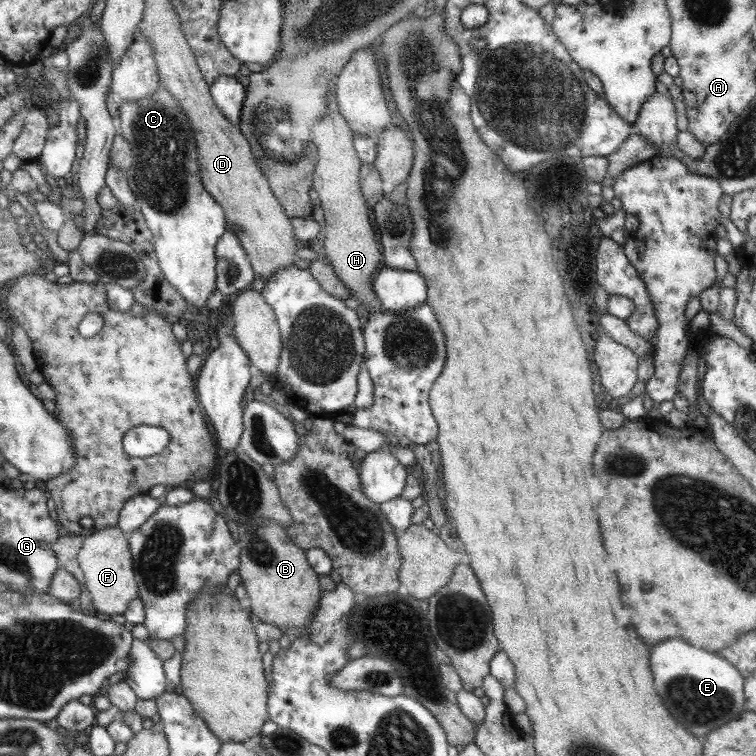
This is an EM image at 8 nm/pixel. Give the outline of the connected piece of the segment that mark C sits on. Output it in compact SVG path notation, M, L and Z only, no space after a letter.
M159 83L157 91L140 102L122 102L119 110L120 135L128 140L134 153L134 161L126 177L130 190L136 196L139 211L154 235L158 265L166 280L184 296L186 302L196 308L204 308L206 300L217 288L216 248L218 240L228 230L228 224L222 206L208 193L201 180L200 152L193 127L181 108L181 102L169 92L166 84Z

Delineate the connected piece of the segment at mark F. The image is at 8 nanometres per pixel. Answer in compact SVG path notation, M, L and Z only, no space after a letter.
M107 527L90 537L78 553L81 569L85 573L85 586L92 595L94 607L104 614L124 614L129 603L140 596L140 586L137 584L136 564L130 556L128 540L124 532L117 527Z

